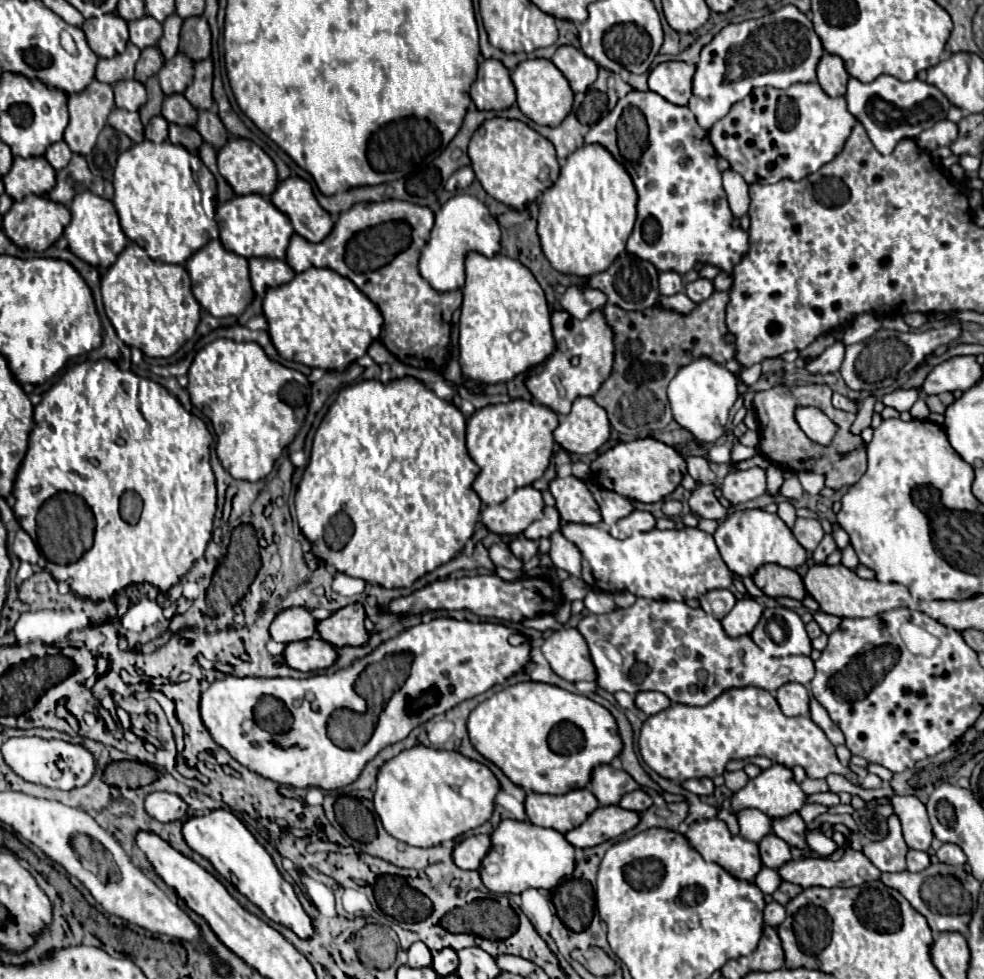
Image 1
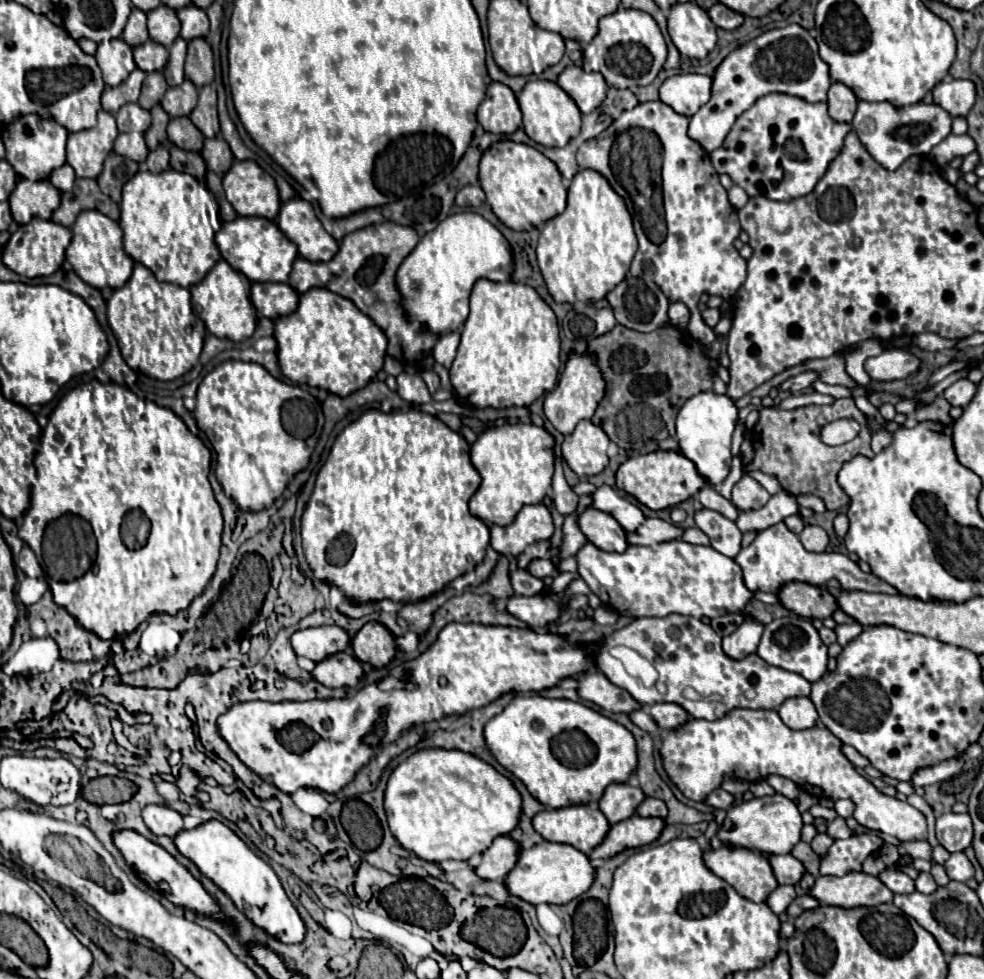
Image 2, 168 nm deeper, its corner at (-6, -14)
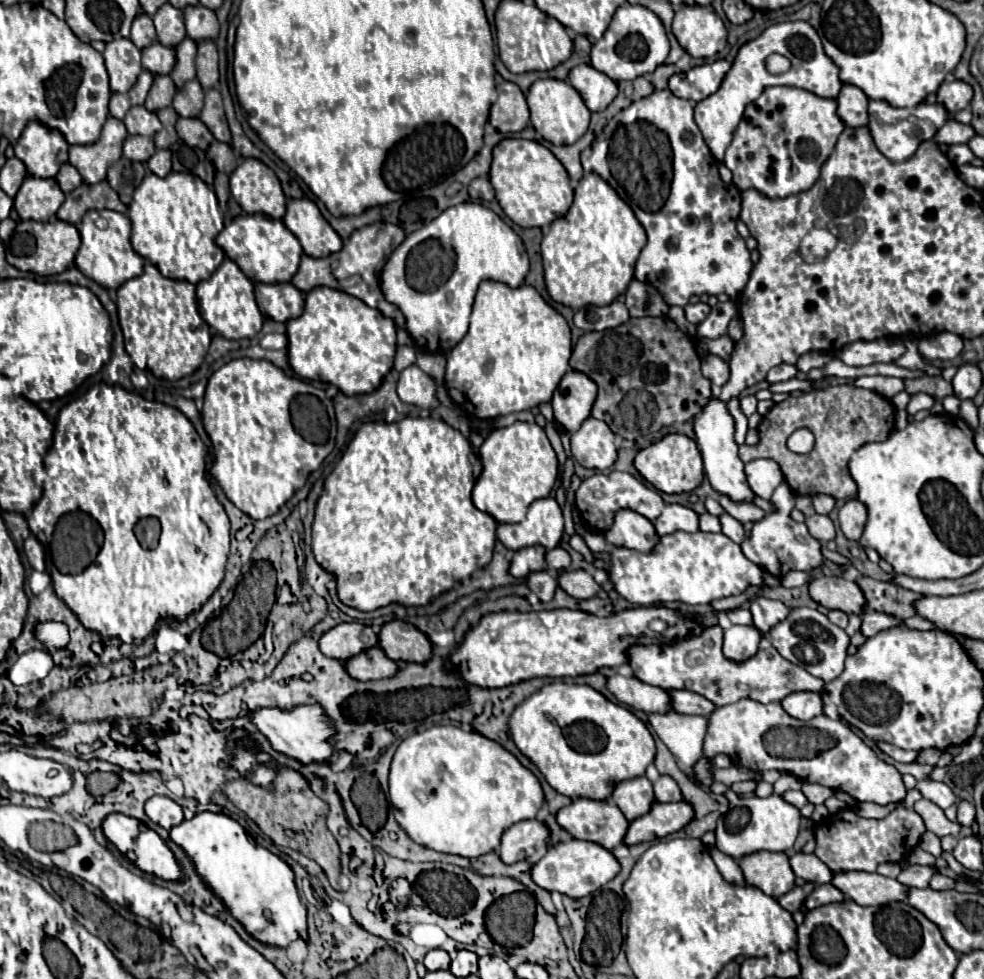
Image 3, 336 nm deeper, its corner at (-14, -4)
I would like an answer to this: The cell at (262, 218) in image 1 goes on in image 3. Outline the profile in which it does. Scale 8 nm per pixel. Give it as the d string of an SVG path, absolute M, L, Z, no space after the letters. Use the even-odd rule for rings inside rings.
M265 214L237 216L229 226L225 226L215 242L227 254L227 258L231 258L243 270L249 280L263 284L291 282L303 254L299 240L283 226L283 222L267 218Z

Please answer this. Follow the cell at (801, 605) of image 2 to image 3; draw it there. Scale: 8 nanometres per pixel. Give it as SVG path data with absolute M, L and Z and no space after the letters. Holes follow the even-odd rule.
M821 576L809 584L811 598L827 610L841 610L847 614L861 614L867 606L863 590L841 576Z

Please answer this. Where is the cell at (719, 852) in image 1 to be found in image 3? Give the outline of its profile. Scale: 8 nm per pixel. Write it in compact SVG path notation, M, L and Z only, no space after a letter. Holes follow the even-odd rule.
M755 852L739 860L745 882L779 898L795 886L795 874L785 852Z

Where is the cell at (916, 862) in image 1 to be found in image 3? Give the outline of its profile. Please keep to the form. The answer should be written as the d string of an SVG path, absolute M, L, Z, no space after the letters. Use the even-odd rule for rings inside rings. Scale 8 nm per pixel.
M935 874L931 878L931 888L933 890L951 890L951 888L955 888L955 880L951 880L951 878L943 876L943 874Z

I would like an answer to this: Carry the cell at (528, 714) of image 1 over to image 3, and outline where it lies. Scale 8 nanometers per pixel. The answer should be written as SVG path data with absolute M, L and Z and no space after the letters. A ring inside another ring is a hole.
M555 682L531 694L511 714L509 734L517 744L517 748L541 770L545 780L559 794L565 794L569 798L607 800L613 794L617 782L643 776L645 768L655 758L655 740L647 730L647 726L633 712L629 712L619 704L613 704L591 686L579 686L579 684Z

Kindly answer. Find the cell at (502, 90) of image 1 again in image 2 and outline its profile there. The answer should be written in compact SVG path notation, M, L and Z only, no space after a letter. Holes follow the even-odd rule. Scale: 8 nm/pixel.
M491 82L487 98L477 110L479 124L493 134L511 134L521 126L521 110L513 90L501 82Z

